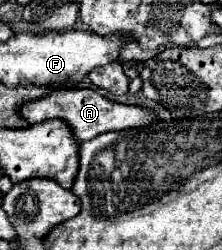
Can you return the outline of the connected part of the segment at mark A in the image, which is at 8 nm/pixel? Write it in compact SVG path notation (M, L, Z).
M60 88L54 90L52 94L28 102L20 108L20 114L30 122L30 124L38 124L50 118L62 118L68 120L68 126L74 130L74 136L84 142L84 140L92 140L98 134L104 132L112 132L112 130L128 130L128 128L136 128L136 126L144 126L144 124L152 124L158 122L156 114L144 106L128 106L128 104L118 104L118 102L110 102L108 98L104 98L100 92L96 90L80 90L80 88Z

